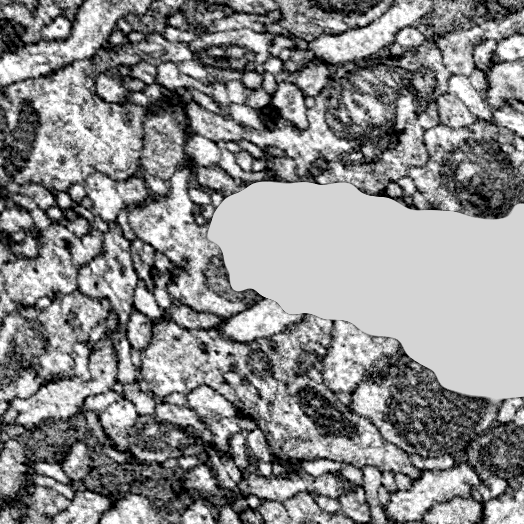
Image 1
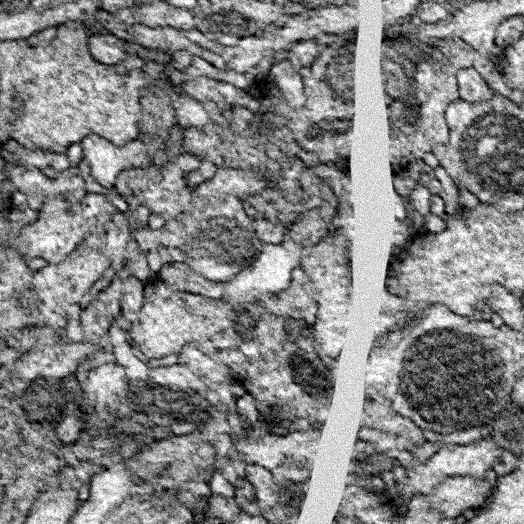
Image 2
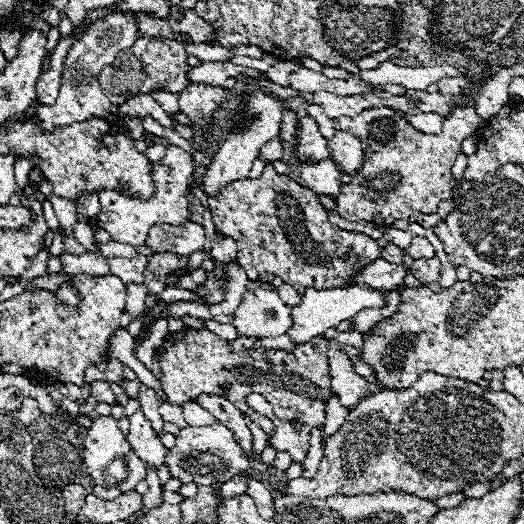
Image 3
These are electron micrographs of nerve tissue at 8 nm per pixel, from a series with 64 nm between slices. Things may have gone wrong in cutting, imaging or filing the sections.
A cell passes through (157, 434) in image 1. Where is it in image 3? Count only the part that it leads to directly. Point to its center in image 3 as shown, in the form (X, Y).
(209, 454)

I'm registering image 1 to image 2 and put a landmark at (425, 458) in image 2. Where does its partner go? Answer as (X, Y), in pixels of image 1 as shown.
(411, 484)

